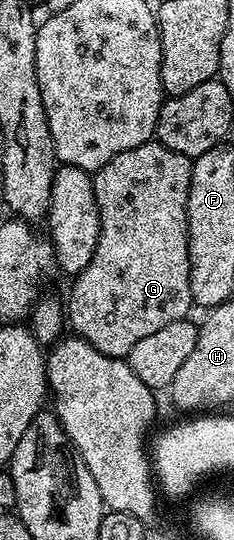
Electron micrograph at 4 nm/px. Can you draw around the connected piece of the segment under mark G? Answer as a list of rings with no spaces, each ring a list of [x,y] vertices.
[[[150,140],[139,148],[119,152],[92,175],[93,195],[99,212],[99,244],[91,264],[72,279],[73,291],[67,298],[67,322],[80,337],[86,338],[99,352],[112,358],[125,358],[151,332],[159,332],[180,318],[188,319],[194,309],[189,275],[189,229],[187,200],[191,188],[191,159],[171,152],[163,143]]]

